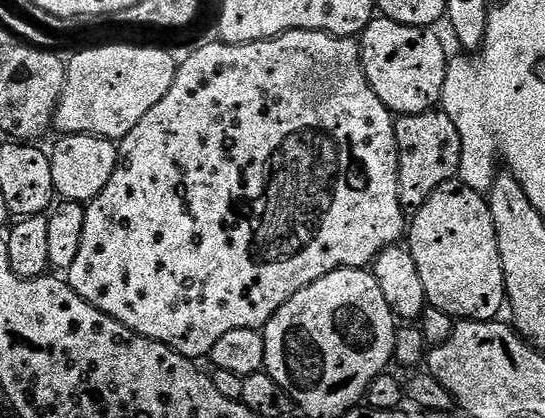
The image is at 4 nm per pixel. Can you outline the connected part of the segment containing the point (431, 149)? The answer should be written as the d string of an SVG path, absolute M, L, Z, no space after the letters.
M438 108L423 113L408 113L395 123L395 138L399 148L399 198L404 210L414 211L437 191L437 187L454 182L461 163L461 135L453 127L453 119Z

